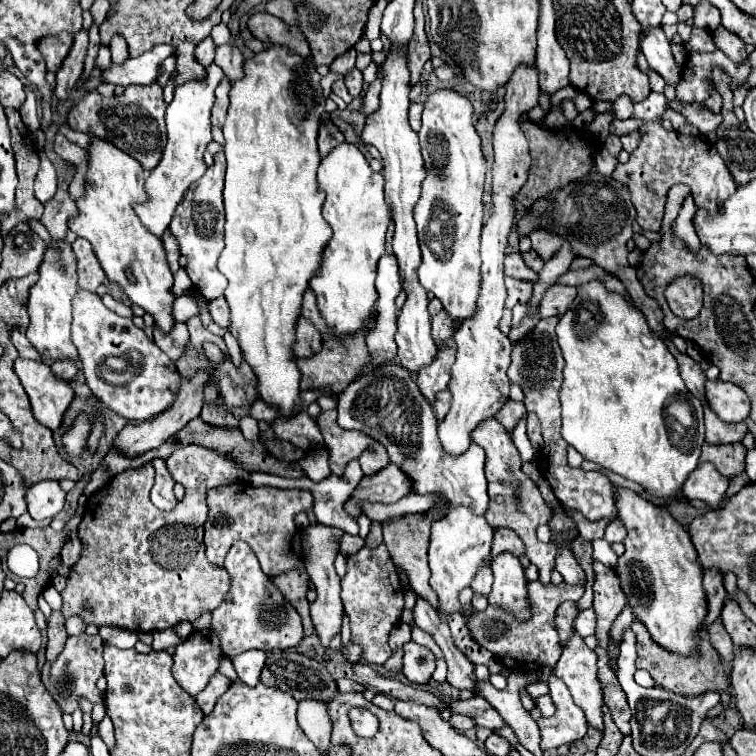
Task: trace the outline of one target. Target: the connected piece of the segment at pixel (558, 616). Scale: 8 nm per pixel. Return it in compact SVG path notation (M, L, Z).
M565 601L557 607L555 611L555 627L557 627L557 633L559 633L559 639L561 639L561 647L565 647L565 643L569 641L569 637L573 635L573 629L571 629L571 623L577 615L577 605L573 601Z

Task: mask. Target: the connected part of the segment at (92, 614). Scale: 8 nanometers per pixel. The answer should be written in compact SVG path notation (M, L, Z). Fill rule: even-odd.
M187 445L173 451L167 459L167 469L173 473L175 481L181 483L187 491L187 497L179 501L179 509L169 513L159 511L151 499L149 491L153 487L153 465L145 463L139 469L127 469L115 475L105 487L95 491L85 505L85 515L79 523L79 539L83 543L83 553L73 565L67 587L63 589L63 615L81 615L85 623L95 625L113 625L131 631L157 631L175 627L181 621L195 621L203 613L219 607L221 599L229 591L229 573L223 567L215 567L205 559L203 547L203 523L207 519L207 489L231 485L237 481L247 481L249 473L237 467L233 459L209 451L205 447ZM83 605L89 605L91 611L85 611Z

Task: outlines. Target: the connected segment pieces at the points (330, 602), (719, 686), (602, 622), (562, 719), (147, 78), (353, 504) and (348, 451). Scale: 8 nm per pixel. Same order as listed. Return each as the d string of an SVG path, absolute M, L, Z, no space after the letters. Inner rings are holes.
M321 523L309 525L303 531L303 551L305 551L305 559L307 559L307 573L317 589L317 599L311 603L311 619L313 619L315 633L319 635L321 647L329 647L329 641L341 631L341 619L343 619L343 605L341 605L341 597L339 597L341 585L339 585L339 577L333 569L335 555L339 553L341 535L343 535L343 531L321 525Z
M633 623L631 629L637 635L637 661L635 667L637 669L645 669L651 673L651 677L657 681L657 685L661 685L663 689L669 689L677 695L685 695L685 697L695 697L707 691L717 691L717 693L727 693L729 691L729 683L721 665L721 657L719 653L711 647L707 633L701 633L699 639L699 655L691 655L691 657L683 657L683 655L675 655L669 653L661 647L657 647L657 643L653 643L653 639L649 637L649 631L643 627L643 623Z
M593 561L593 573L595 573L595 581L593 581L593 611L597 615L597 629L595 629L595 637L599 647L603 649L611 649L611 625L615 621L615 617L623 611L627 599L619 587L619 579L615 569Z
M559 679L559 685L549 685L551 697L557 707L557 713L549 719L539 719L539 731L541 731L541 749L561 747L565 743L573 743L585 737L587 733L587 721L583 711L573 703L569 689Z
M157 45L151 51L145 51L139 57L129 57L125 59L125 63L115 65L111 63L103 73L103 81L105 83L113 83L113 85L147 85L157 77L157 65L163 63L163 59L167 59L169 55L175 55L175 47L173 45Z
M387 465L377 475L363 477L357 489L351 495L351 501L345 505L345 511L353 517L361 515L359 503L363 501L381 501L381 503L395 503L401 497L409 495L413 491L413 481L405 471L401 471L397 465Z
M323 411L319 415L319 427L329 451L329 465L335 475L341 475L351 459L357 459L365 451L365 447L375 443L375 439L361 435L361 431L341 429L337 425L337 411Z

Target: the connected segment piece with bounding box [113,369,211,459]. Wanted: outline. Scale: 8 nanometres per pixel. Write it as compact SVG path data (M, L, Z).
M201 369L197 371L193 377L183 377L181 379L181 387L177 389L177 399L173 401L173 407L169 407L169 411L165 411L165 415L157 415L157 419L149 419L149 423L129 423L125 425L119 435L113 441L113 447L119 449L125 457L139 457L141 453L159 447L161 443L165 443L173 433L177 433L181 427L185 427L191 419L199 417L201 407L203 407L203 385L207 383L211 371Z

